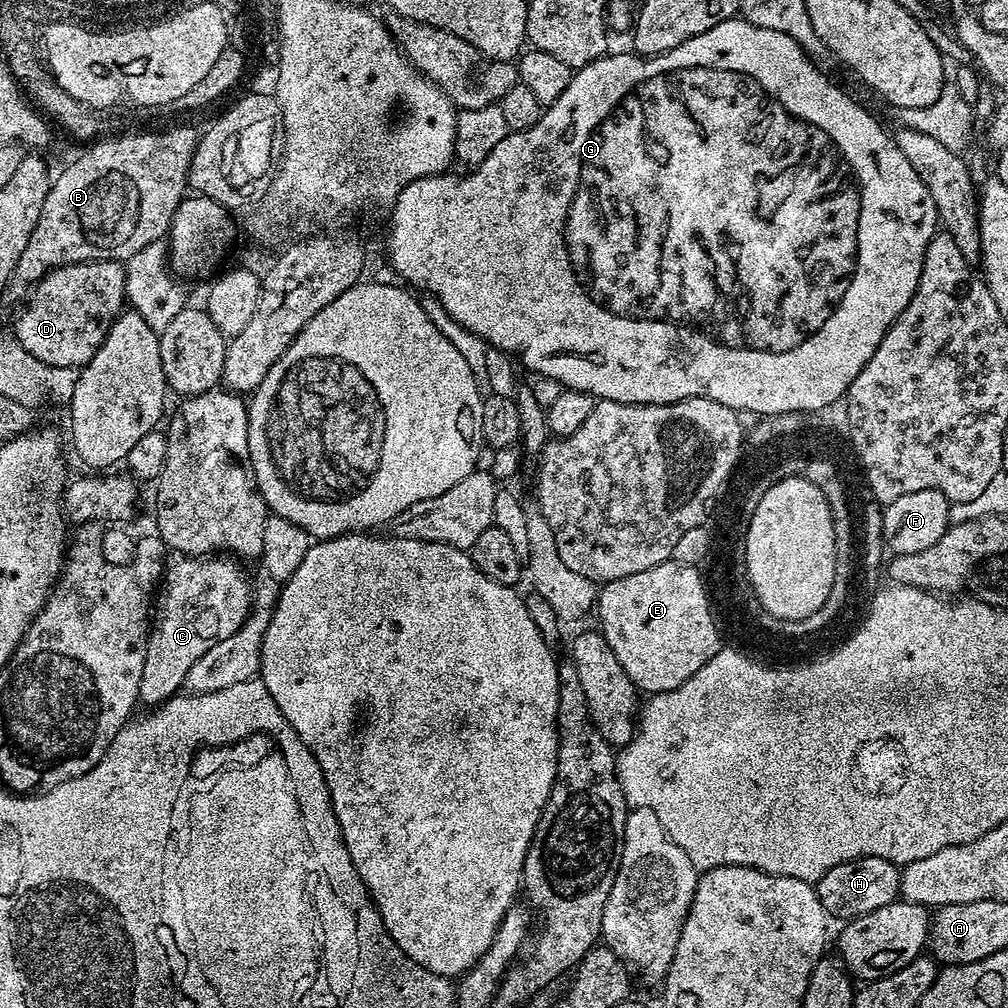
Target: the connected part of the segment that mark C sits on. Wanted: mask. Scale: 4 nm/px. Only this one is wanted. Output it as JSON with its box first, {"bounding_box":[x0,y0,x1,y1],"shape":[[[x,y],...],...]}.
{"bounding_box":[138,555,254,706],"shape":[[[231,555],[185,556],[177,561],[177,564],[167,565],[154,600],[154,619],[150,624],[146,662],[142,666],[142,682],[138,682],[141,705],[159,706],[177,695],[184,687],[184,679],[190,666],[220,639],[234,634],[247,619],[254,604],[248,576]]]}

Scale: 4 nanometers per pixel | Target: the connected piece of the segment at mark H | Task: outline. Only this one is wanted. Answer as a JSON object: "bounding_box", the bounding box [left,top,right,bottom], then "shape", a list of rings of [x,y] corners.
{"bounding_box":[814,856,900,922],"shape":[[[864,856],[860,860],[847,860],[838,866],[830,866],[820,880],[815,881],[814,887],[818,894],[818,902],[827,910],[829,917],[840,919],[840,922],[853,920],[856,916],[870,914],[887,904],[895,904],[900,896],[900,868],[886,858]]]}

